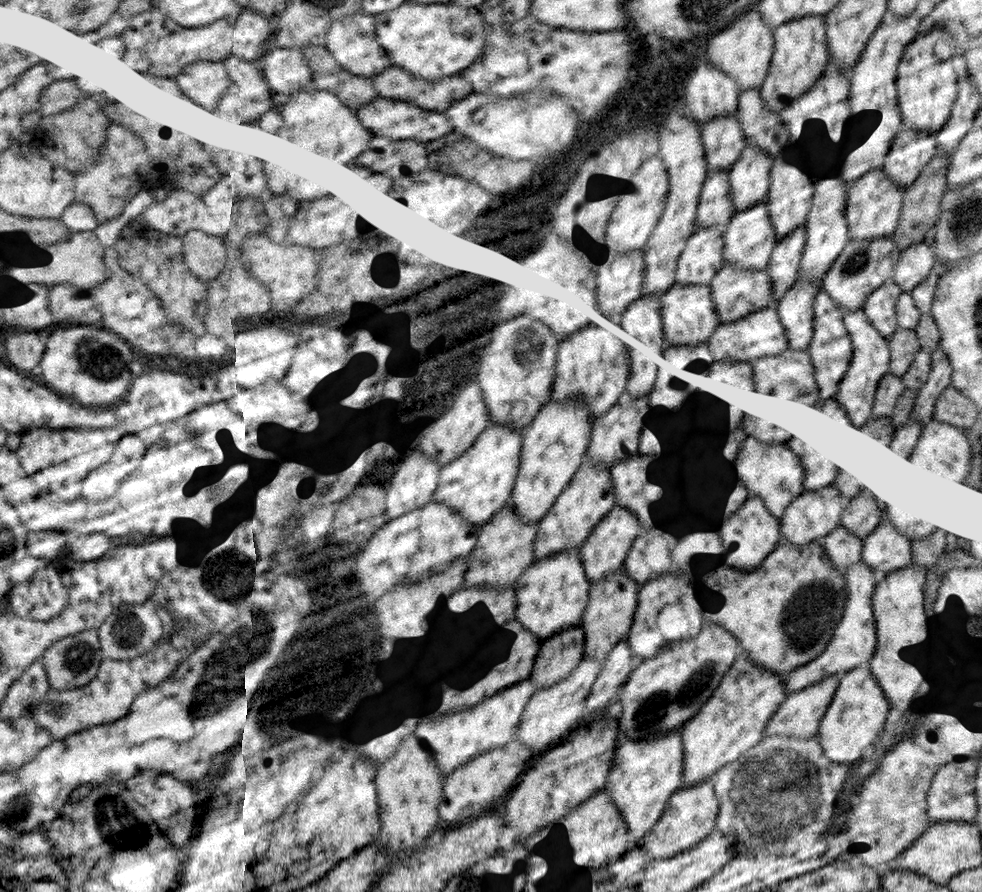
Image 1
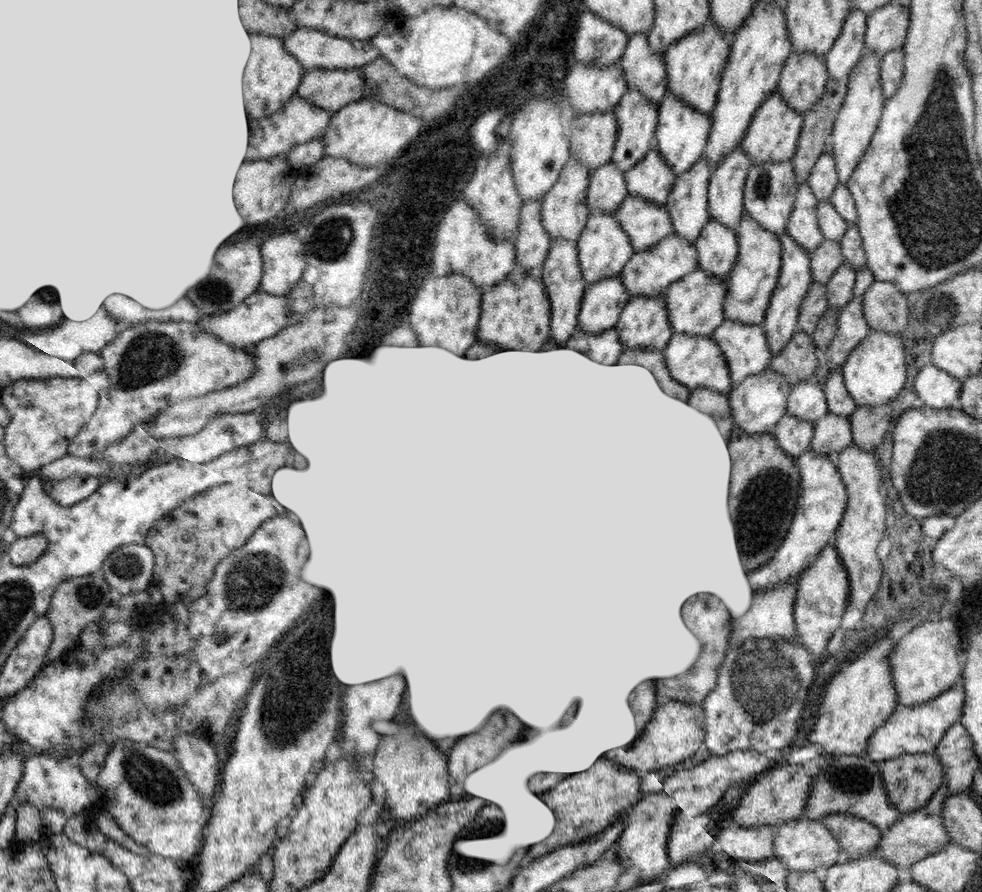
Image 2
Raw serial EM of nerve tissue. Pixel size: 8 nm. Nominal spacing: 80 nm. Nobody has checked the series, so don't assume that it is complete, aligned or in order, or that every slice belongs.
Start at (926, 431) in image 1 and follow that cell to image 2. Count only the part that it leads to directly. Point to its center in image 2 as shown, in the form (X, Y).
(874, 375)

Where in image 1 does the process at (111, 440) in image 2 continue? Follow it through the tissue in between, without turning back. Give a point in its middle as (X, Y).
(101, 484)

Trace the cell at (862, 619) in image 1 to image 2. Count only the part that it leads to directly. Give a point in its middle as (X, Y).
(824, 500)

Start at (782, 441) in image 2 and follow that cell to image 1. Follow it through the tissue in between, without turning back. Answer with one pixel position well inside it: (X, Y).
(843, 548)

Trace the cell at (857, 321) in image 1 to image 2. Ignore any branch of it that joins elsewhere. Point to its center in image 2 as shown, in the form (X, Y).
(781, 323)

